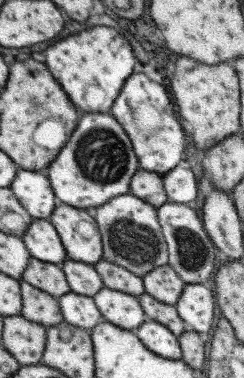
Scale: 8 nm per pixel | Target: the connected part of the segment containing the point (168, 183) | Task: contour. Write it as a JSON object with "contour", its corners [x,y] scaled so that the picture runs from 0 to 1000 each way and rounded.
{"contour":[[[730,437],[660,471],[689,534],[770,537],[803,521],[803,474],[770,442]]]}

